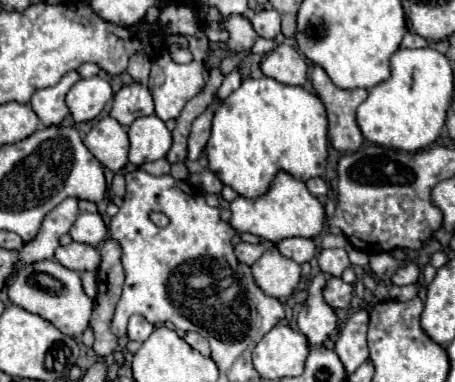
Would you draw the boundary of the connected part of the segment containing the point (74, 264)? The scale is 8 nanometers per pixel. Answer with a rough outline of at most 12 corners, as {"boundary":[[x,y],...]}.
{"boundary":[[70,242],[54,256],[62,266],[98,270],[100,252],[90,244]]}

